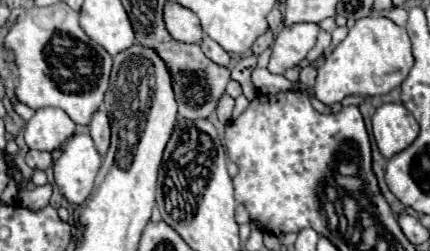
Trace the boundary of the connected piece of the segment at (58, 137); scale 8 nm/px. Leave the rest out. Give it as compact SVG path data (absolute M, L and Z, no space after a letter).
M52 106L36 110L36 114L26 122L24 128L26 146L46 152L60 148L72 134L74 122L70 120L70 116L64 110Z

